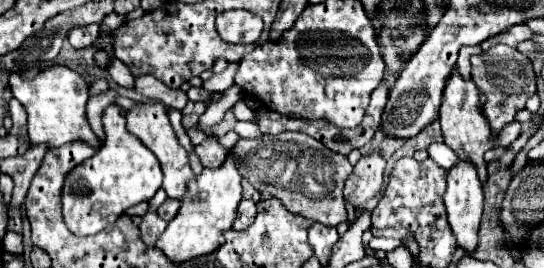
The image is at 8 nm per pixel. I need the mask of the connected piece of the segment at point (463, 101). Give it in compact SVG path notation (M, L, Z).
M452 73L452 77L448 79L448 85L444 89L444 103L440 107L440 123L442 123L442 137L444 143L460 157L460 159L470 159L478 171L480 183L486 183L488 177L488 169L486 169L486 161L484 161L484 153L492 147L508 147L512 141L518 139L520 131L522 131L522 123L510 123L504 127L504 131L494 133L488 125L488 121L484 119L484 115L480 113L480 99L478 99L478 89L474 85L474 81L464 81L458 73Z

